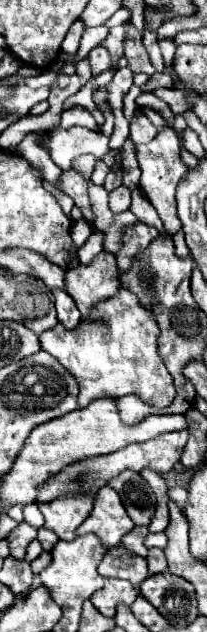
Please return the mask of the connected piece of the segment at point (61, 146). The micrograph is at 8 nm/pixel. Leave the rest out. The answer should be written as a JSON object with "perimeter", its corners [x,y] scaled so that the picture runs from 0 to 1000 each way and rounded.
{"perimeter":[[[275,199],[217,215],[208,228],[237,234],[246,250],[295,269],[333,269],[343,253],[391,244],[449,244],[488,252],[536,237],[517,215],[430,209],[391,199],[353,199],[343,206],[304,206],[295,199]]]}

